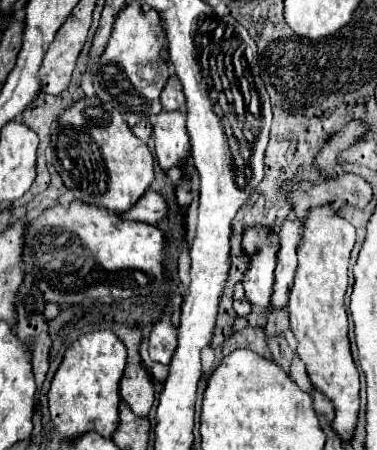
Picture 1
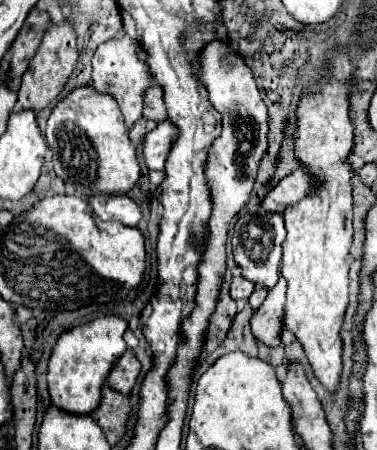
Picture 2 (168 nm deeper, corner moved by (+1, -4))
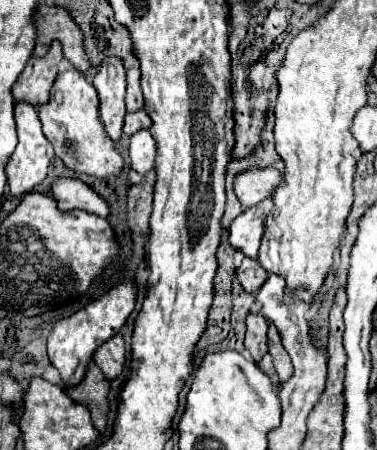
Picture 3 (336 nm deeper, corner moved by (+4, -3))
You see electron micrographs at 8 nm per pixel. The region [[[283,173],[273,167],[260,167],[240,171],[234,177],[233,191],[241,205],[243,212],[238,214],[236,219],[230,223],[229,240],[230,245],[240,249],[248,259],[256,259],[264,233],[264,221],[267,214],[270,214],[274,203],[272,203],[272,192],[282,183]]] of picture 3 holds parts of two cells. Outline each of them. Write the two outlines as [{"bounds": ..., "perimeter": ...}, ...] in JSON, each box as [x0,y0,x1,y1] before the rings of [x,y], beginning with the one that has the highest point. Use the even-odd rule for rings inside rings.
[{"bounds":[233,166,283,209],"perimeter":[[[271,166],[246,169],[234,177],[233,191],[244,209],[251,208],[263,199],[272,198],[282,179],[283,173]]]},{"bounds":[228,198,272,260],"perimeter":[[[272,198],[263,199],[261,203],[244,209],[230,223],[228,242],[233,248],[242,250],[248,259],[257,260],[264,233],[264,221],[272,207]]]}]

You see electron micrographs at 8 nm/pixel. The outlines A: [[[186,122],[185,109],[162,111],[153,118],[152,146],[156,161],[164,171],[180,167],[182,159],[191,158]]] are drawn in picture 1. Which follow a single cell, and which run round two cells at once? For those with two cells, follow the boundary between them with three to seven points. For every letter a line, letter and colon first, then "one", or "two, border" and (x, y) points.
A: one

